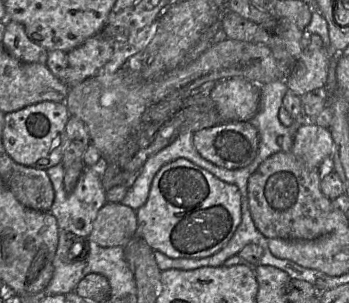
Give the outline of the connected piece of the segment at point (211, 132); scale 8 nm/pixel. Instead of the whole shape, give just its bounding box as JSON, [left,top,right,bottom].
[193,121,259,169]

